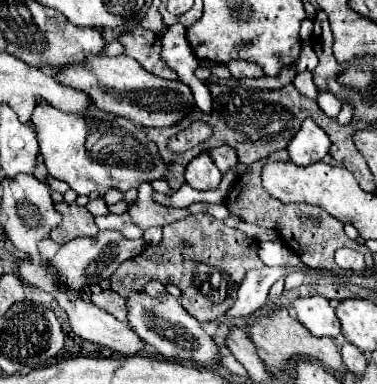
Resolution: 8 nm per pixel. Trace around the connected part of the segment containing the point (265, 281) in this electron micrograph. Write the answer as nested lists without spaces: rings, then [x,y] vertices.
[[[263,266],[259,270],[249,270],[237,290],[235,304],[225,312],[225,320],[247,318],[247,316],[259,312],[267,302],[269,288],[277,282],[277,278],[283,278],[289,272],[297,272],[297,270],[283,270],[283,266],[281,268]]]

